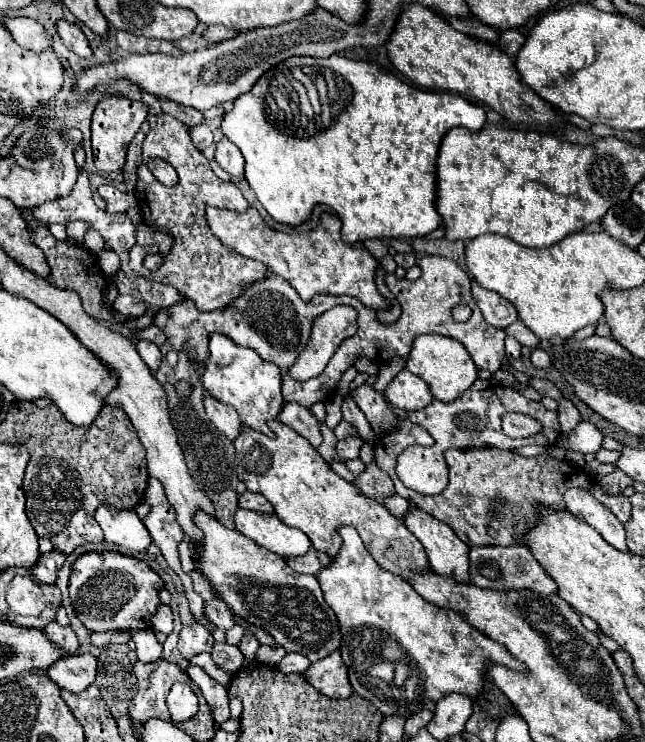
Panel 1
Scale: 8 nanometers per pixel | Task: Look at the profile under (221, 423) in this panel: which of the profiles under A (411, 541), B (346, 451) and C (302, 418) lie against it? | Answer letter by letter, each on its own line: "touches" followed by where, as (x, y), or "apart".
A: touches (239, 433)
B: apart
C: apart

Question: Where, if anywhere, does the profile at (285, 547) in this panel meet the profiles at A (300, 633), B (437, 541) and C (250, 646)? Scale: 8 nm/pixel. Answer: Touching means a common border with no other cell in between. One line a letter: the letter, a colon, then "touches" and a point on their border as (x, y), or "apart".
A: touches (259, 544)
B: apart
C: apart

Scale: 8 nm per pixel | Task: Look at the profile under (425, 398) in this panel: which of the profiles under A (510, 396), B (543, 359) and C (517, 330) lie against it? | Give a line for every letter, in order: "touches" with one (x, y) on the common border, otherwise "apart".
A: touches (421, 408)
B: apart
C: apart

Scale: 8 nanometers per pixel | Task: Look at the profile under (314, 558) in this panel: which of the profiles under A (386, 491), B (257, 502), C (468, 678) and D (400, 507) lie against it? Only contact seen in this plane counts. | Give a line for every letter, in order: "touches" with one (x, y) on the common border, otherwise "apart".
A: apart
B: apart
C: touches (324, 566)
D: apart

